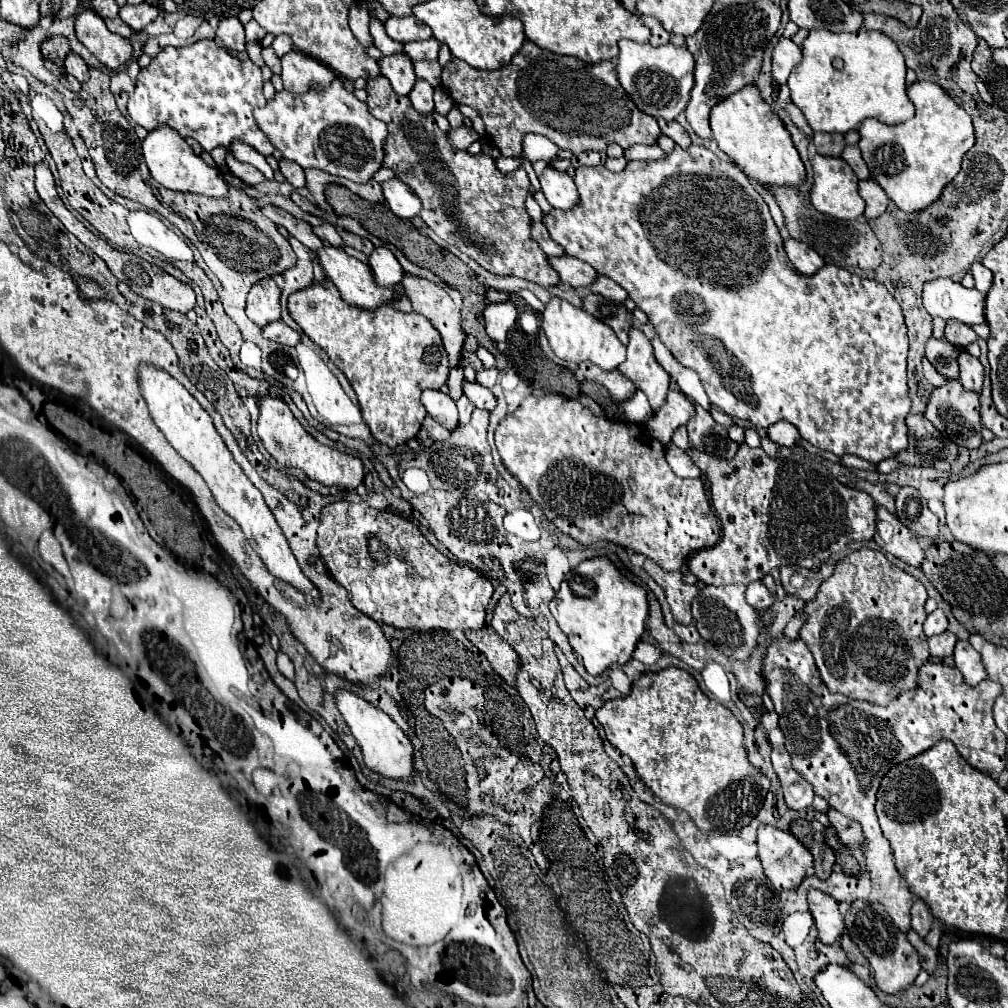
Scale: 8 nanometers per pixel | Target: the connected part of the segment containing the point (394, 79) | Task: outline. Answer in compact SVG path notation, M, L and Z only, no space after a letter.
M406 54L384 56L378 60L378 64L382 70L382 76L386 76L390 80L394 92L400 96L408 96L410 90L414 88L414 82L416 82L410 58Z

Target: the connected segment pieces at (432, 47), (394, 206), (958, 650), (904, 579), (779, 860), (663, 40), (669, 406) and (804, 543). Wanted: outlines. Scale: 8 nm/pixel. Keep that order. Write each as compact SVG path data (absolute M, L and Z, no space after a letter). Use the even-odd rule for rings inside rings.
M428 38L426 42L410 42L404 48L412 60L436 60L440 42L436 38Z
M394 178L388 182L382 182L382 190L384 190L384 198L386 198L390 210L398 218L410 220L410 218L418 216L422 204L420 204L420 198L414 194L414 190L408 184Z
M958 640L954 646L954 664L962 672L962 678L966 684L976 686L982 680L986 680L986 670L982 666L980 654L972 648L968 640Z
M858 548L846 558L838 560L833 574L820 586L818 596L812 602L804 604L808 620L798 634L814 654L820 676L828 690L846 694L856 700L886 706L902 690L914 688L918 668L930 656L926 648L926 636L922 632L922 624L926 620L926 598L928 596L922 582L888 562L888 558L880 550ZM834 604L838 604L838 610L828 610Z
M758 826L758 858L776 890L794 890L812 868L812 854L790 832Z
M640 16L640 18L652 30L652 36L650 36L650 44L652 46L662 46L662 44L668 44L670 42L670 34L662 28L662 24L658 24L658 20L648 18L648 16Z
M668 392L666 404L662 406L660 412L656 412L654 418L650 418L648 430L650 430L650 434L654 434L654 438L658 438L666 446L666 444L670 444L672 430L686 424L688 418L692 418L692 416L694 416L692 402L680 392Z
M740 444L738 452L734 454L734 458L730 460L722 460L722 458L712 458L712 456L706 456L704 452L696 450L696 448L688 448L686 450L688 458L702 470L702 474L708 478L708 484L710 484L710 498L712 498L712 506L722 522L722 530L724 530L724 536L720 536L720 540L712 546L712 548L704 548L704 550L698 550L694 552L690 558L688 558L688 572L694 574L700 582L704 584L714 584L714 586L720 586L720 584L744 584L748 586L750 582L756 582L756 580L762 580L770 570L774 568L780 568L780 566L802 566L802 568L812 568L816 570L820 564L824 564L832 554L840 552L846 548L846 544L850 542L860 542L860 540L872 540L874 538L874 532L876 532L876 502L862 490L854 490L854 488L848 488L844 484L840 484L826 468L820 468L818 464L812 464L806 460L806 464L800 464L800 456L790 456L790 458L770 458L762 448L750 448L748 444Z

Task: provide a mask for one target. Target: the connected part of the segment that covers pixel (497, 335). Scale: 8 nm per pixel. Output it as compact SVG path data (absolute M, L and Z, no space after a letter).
M498 302L498 304L488 304L484 310L484 324L486 332L494 342L504 342L506 334L514 326L518 318L518 310L514 308L512 302Z

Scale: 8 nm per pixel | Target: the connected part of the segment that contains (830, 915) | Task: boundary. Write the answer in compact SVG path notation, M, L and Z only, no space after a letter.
M810 888L808 906L810 906L810 914L814 918L814 924L818 928L818 938L824 944L832 944L834 940L838 940L844 930L844 920L838 910L838 902L832 896L828 896L826 892Z

